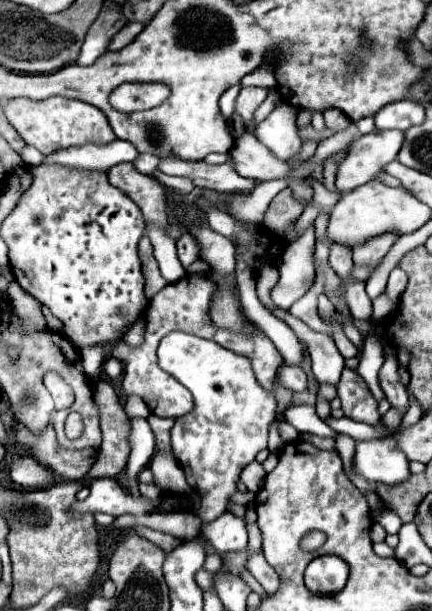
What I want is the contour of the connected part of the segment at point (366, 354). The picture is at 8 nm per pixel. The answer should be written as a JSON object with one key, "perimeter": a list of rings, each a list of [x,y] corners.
{"perimeter":[[[369,336],[364,340],[359,359],[358,373],[367,383],[376,401],[380,402],[385,395],[379,385],[378,372],[384,362],[384,356],[383,347],[376,337]]]}

